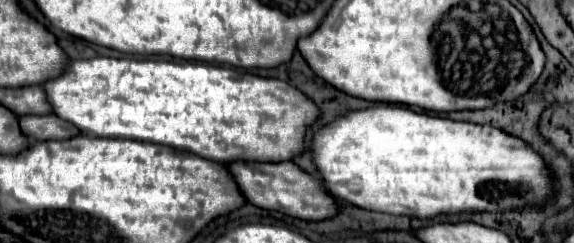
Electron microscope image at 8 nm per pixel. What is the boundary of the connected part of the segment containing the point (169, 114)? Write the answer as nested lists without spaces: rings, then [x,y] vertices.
[[[96,57],[96,59],[82,59],[82,61],[70,61],[70,65],[54,79],[48,79],[42,83],[42,89],[46,93],[46,101],[52,107],[52,113],[74,127],[80,129],[84,135],[94,135],[94,137],[122,137],[122,139],[136,139],[136,141],[150,141],[150,143],[160,143],[168,145],[174,149],[184,149],[194,155],[200,155],[210,161],[218,163],[228,163],[228,161],[290,161],[294,155],[302,153],[304,149],[304,131],[310,123],[316,121],[318,109],[316,105],[306,99],[298,89],[292,85],[280,81],[280,79],[264,79],[240,69],[230,69],[230,67],[216,67],[216,65],[204,65],[204,63],[174,63],[174,61],[164,61],[164,59],[106,59],[106,57]]]

